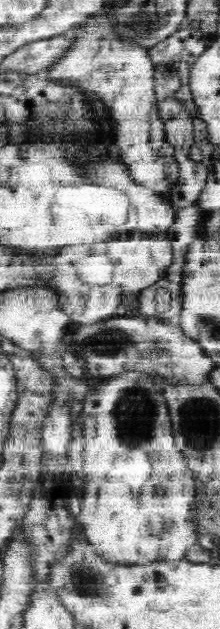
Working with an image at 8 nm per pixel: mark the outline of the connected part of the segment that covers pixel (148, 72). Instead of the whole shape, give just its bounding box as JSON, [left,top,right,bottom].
[44,16,179,194]

